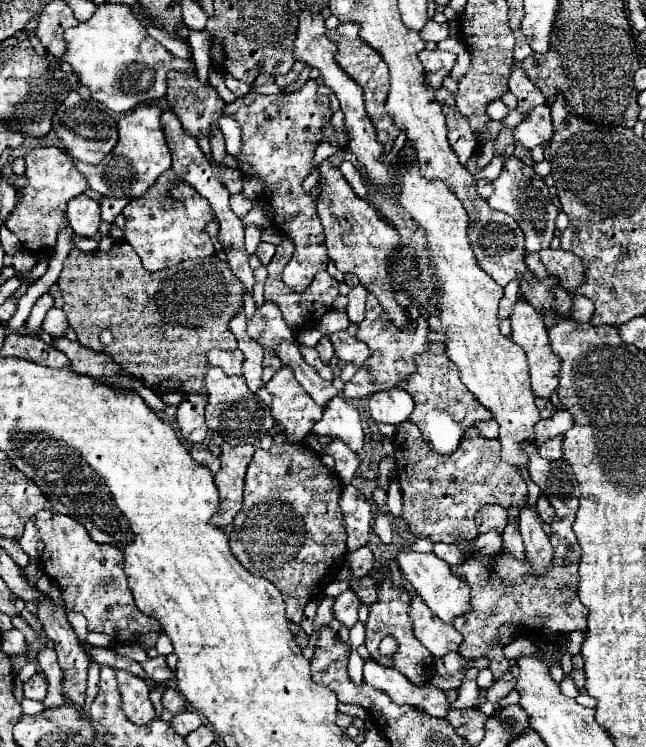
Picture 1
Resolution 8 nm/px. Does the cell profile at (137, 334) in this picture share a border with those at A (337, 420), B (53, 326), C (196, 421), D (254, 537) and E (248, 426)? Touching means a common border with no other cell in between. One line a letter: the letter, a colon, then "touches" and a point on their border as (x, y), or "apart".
A: apart
B: touches (66, 316)
C: touches (194, 391)
D: apart
E: touches (203, 379)

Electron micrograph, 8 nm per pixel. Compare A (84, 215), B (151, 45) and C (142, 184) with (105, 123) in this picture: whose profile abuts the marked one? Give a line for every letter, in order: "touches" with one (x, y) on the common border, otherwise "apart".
A: apart
B: touches (106, 107)
C: touches (105, 155)

